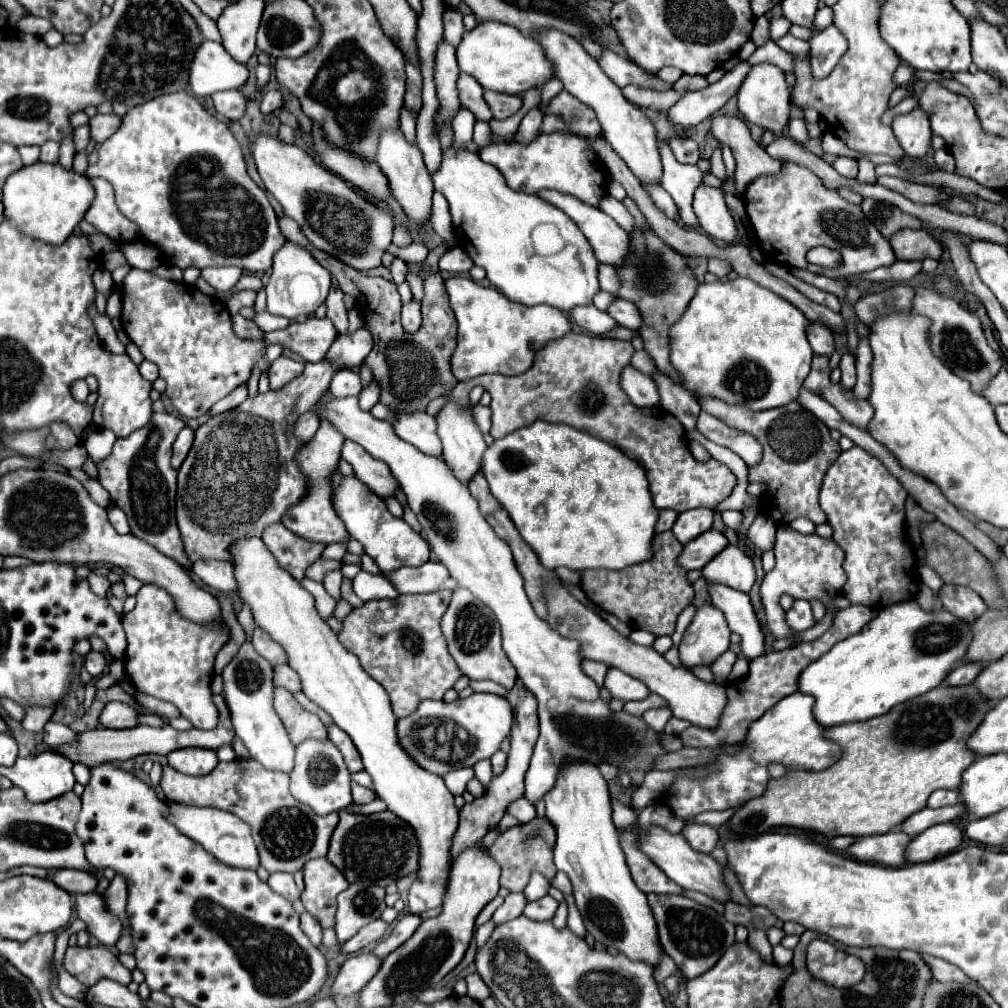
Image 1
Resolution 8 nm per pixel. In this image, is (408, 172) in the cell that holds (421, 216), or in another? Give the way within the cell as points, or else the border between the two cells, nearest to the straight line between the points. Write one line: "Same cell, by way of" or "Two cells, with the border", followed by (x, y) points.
Same cell, by way of (410, 194)

